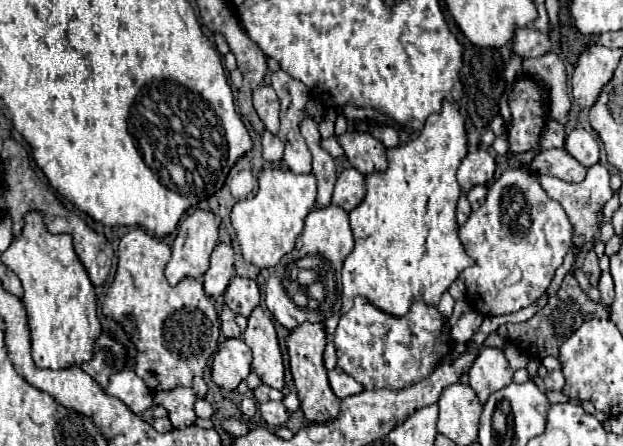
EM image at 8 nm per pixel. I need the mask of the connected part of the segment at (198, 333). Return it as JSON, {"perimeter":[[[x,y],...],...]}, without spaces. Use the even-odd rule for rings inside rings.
{"perimeter":[[[135,228],[127,232],[121,242],[119,242],[119,264],[117,264],[117,274],[111,284],[111,288],[105,294],[103,300],[103,316],[113,318],[131,338],[133,346],[137,348],[137,360],[135,360],[135,374],[145,380],[147,388],[157,394],[165,390],[175,390],[175,388],[193,388],[197,398],[205,398],[209,388],[203,380],[205,366],[213,358],[213,352],[219,348],[219,314],[209,300],[209,296],[203,290],[203,282],[185,278],[179,282],[175,288],[165,280],[165,264],[169,262],[171,250],[163,240],[157,240],[155,236],[147,234],[143,228]]]}

